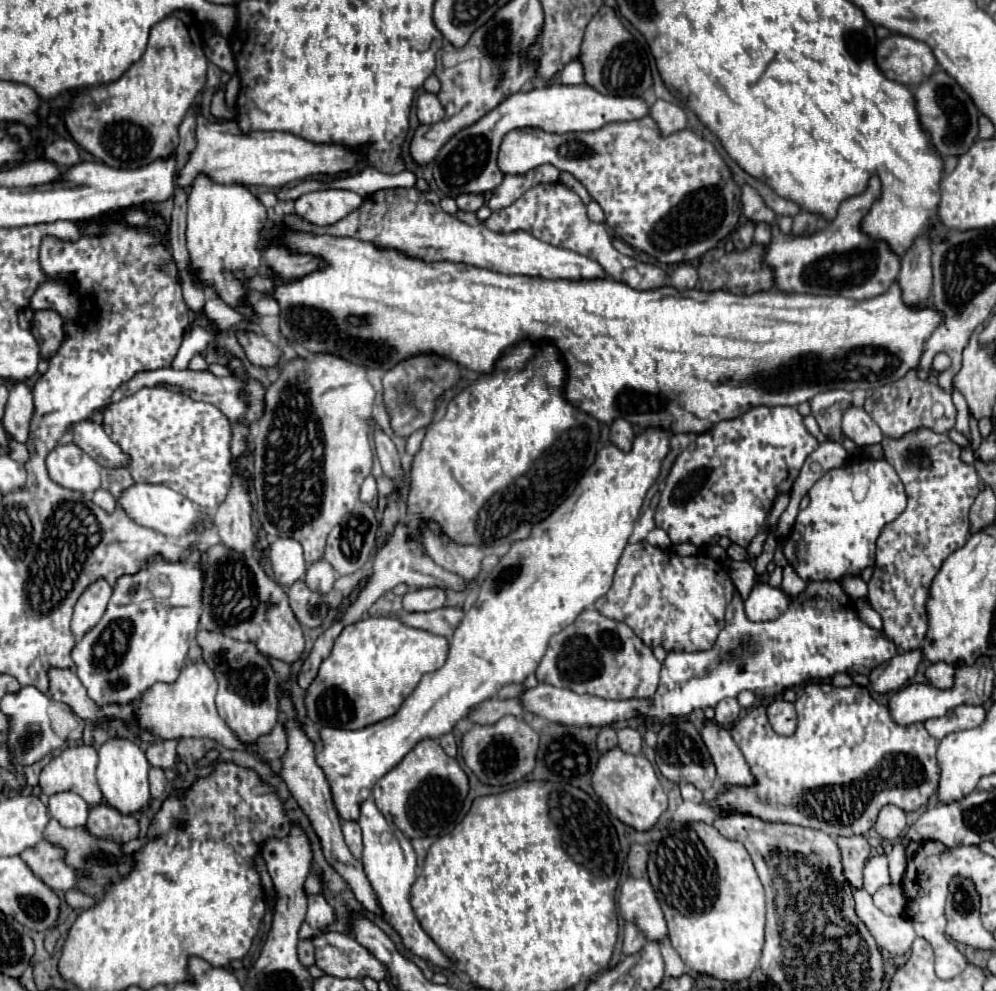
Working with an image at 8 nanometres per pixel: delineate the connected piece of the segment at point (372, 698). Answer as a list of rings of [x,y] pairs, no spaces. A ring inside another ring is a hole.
[[[369,617],[347,625],[305,693],[307,717],[319,729],[363,729],[391,717],[425,673],[443,667],[447,645],[445,637],[411,629],[393,617]]]

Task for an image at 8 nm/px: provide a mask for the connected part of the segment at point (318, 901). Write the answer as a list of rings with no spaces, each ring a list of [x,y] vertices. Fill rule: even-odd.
[[[309,895],[309,907],[307,907],[307,917],[305,921],[313,929],[325,929],[329,923],[335,921],[331,907],[321,895]]]

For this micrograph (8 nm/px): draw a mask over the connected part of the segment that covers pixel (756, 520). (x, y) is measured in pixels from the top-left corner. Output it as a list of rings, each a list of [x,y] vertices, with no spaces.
[[[761,405],[761,407],[749,409],[747,413],[735,417],[735,419],[721,421],[721,423],[713,425],[707,433],[701,433],[701,435],[675,459],[675,463],[673,463],[673,467],[671,467],[671,473],[669,473],[669,477],[667,477],[667,481],[665,481],[665,489],[661,491],[661,499],[659,499],[659,505],[657,505],[657,511],[655,511],[655,523],[657,523],[657,527],[661,527],[661,529],[665,529],[665,531],[669,533],[673,545],[679,545],[679,543],[689,541],[689,543],[701,547],[701,545],[717,543],[721,537],[729,537],[733,543],[737,543],[737,545],[741,545],[741,547],[747,547],[747,545],[751,543],[751,539],[763,529],[763,525],[765,525],[765,521],[767,521],[767,515],[769,515],[769,511],[771,511],[771,507],[773,507],[775,497],[777,497],[779,493],[785,493],[785,491],[789,493],[789,489],[793,487],[793,481],[795,481],[795,477],[799,475],[799,469],[803,467],[807,455],[813,453],[813,451],[817,449],[817,445],[819,445],[817,439],[807,433],[807,429],[805,429],[805,425],[803,425],[803,417],[797,413],[795,407],[763,407],[763,405]]]

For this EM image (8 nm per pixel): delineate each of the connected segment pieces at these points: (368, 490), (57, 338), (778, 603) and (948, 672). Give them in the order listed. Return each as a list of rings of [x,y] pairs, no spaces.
[[[369,475],[361,485],[361,501],[371,503],[375,497],[377,497],[377,481],[373,475]]]
[[[35,311],[31,319],[31,335],[37,339],[41,357],[51,359],[63,343],[63,319],[55,311]]]
[[[755,583],[749,599],[745,601],[745,615],[749,621],[773,621],[783,609],[787,609],[789,597],[779,587],[769,587],[767,583]]]
[[[935,663],[935,665],[927,667],[925,677],[937,689],[951,689],[955,683],[955,667],[947,665],[947,663]]]

